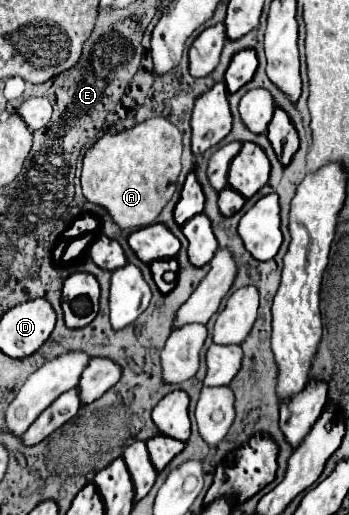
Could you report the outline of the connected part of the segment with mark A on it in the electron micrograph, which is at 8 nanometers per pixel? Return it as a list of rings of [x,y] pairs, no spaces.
[[[164,117],[148,119],[116,135],[104,135],[84,155],[82,193],[90,203],[106,207],[122,229],[152,225],[174,195],[180,155],[182,133]]]

